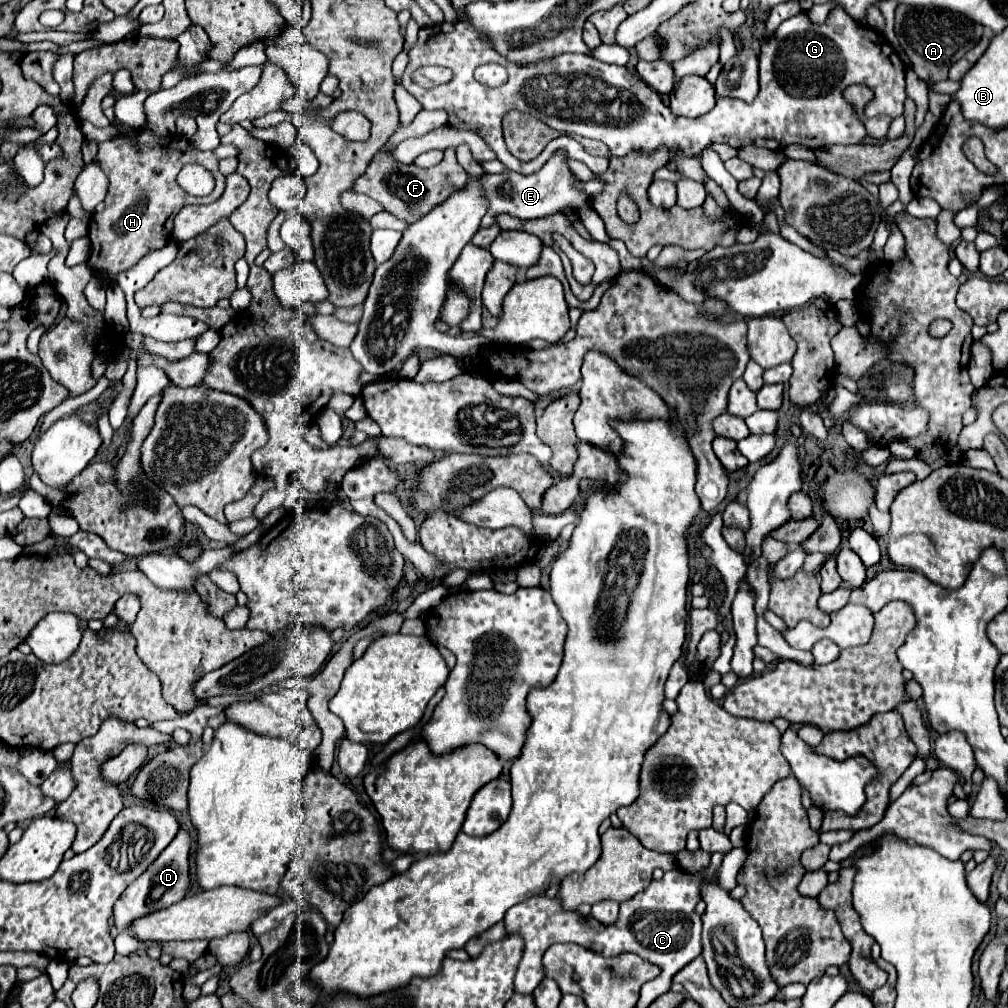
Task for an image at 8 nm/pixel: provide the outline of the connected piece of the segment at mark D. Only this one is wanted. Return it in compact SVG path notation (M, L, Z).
M180 828L176 838L162 850L162 854L148 866L148 870L140 878L136 878L126 888L126 892L116 900L114 916L116 916L118 930L126 930L132 920L136 920L144 914L162 910L164 906L176 904L186 896L186 892L190 888L190 860L188 860L190 848L192 848L192 836L184 828Z

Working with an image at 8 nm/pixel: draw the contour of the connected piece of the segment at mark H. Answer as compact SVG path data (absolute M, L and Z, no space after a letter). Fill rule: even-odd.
M142 128L134 138L118 136L108 142L100 142L96 162L108 176L110 184L104 198L106 208L100 214L94 214L90 222L90 240L94 248L90 264L108 282L112 282L118 272L132 268L154 248L164 248L168 244L170 230L166 234L166 222L170 222L180 212L180 208L190 204L216 202L226 188L226 176L218 172L218 158L214 152L202 152L178 134L156 136L152 130ZM190 162L200 164L214 174L216 188L210 196L196 198L178 186L176 176Z

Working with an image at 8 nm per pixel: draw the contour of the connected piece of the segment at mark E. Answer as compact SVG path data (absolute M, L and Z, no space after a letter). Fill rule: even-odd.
M556 152L552 156L552 160L544 164L542 170L538 170L530 176L512 172L508 168L504 168L504 172L500 172L500 174L484 174L480 178L480 184L482 184L484 196L488 200L488 210L482 218L482 228L488 228L488 226L496 224L496 216L500 216L500 214L510 214L510 216L520 218L520 220L532 220L532 218L542 218L542 216L556 214L562 206L578 208L578 206L586 204L588 194L574 188L572 182L576 180L576 176L568 170L564 160L566 160L564 152Z

